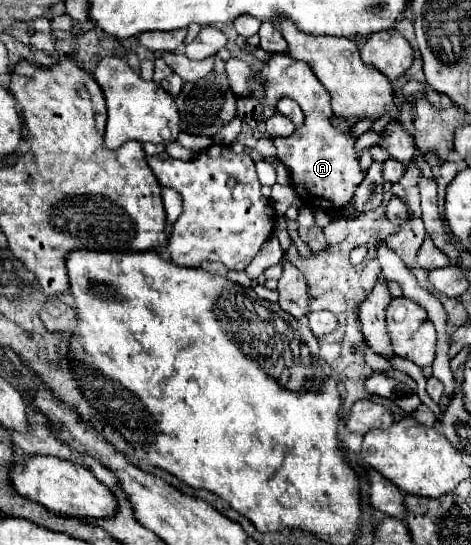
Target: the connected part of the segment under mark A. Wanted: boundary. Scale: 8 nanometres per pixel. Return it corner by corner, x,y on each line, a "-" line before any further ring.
274,53
264,65
260,79
266,87
264,99
274,99
276,103
276,99
292,97
304,111
305,121
302,127
289,137
273,139
282,163
290,169
294,191
310,209
322,209
330,213
342,211
352,201
356,187
366,177
366,173
358,165
358,153
354,151
356,135
352,133
352,129
338,129
330,123
330,119
334,117
330,95
318,81
318,77
312,73
312,69
302,61
296,61
284,53

